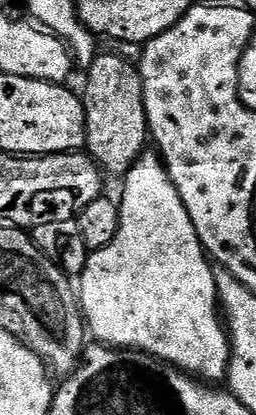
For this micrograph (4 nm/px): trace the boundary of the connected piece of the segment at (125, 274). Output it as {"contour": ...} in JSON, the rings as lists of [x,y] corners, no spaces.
{"contour":[[[153,150],[142,152],[131,170],[125,173],[123,183],[125,184],[121,196],[119,195],[119,203],[121,205],[119,234],[115,234],[115,242],[111,242],[111,246],[107,246],[98,252],[90,252],[87,266],[81,271],[79,277],[79,283],[81,283],[81,288],[79,284],[79,303],[92,339],[111,348],[146,352],[149,356],[153,356],[159,361],[178,368],[185,375],[194,377],[202,382],[224,381],[229,375],[231,349],[229,346],[229,334],[226,325],[223,323],[222,313],[219,311],[215,274],[213,273],[214,265],[211,263],[204,246],[201,245],[199,234],[191,222],[191,214],[187,214],[187,206],[183,206],[183,198],[179,198],[179,190],[171,182],[170,174],[165,168],[164,161]]]}

